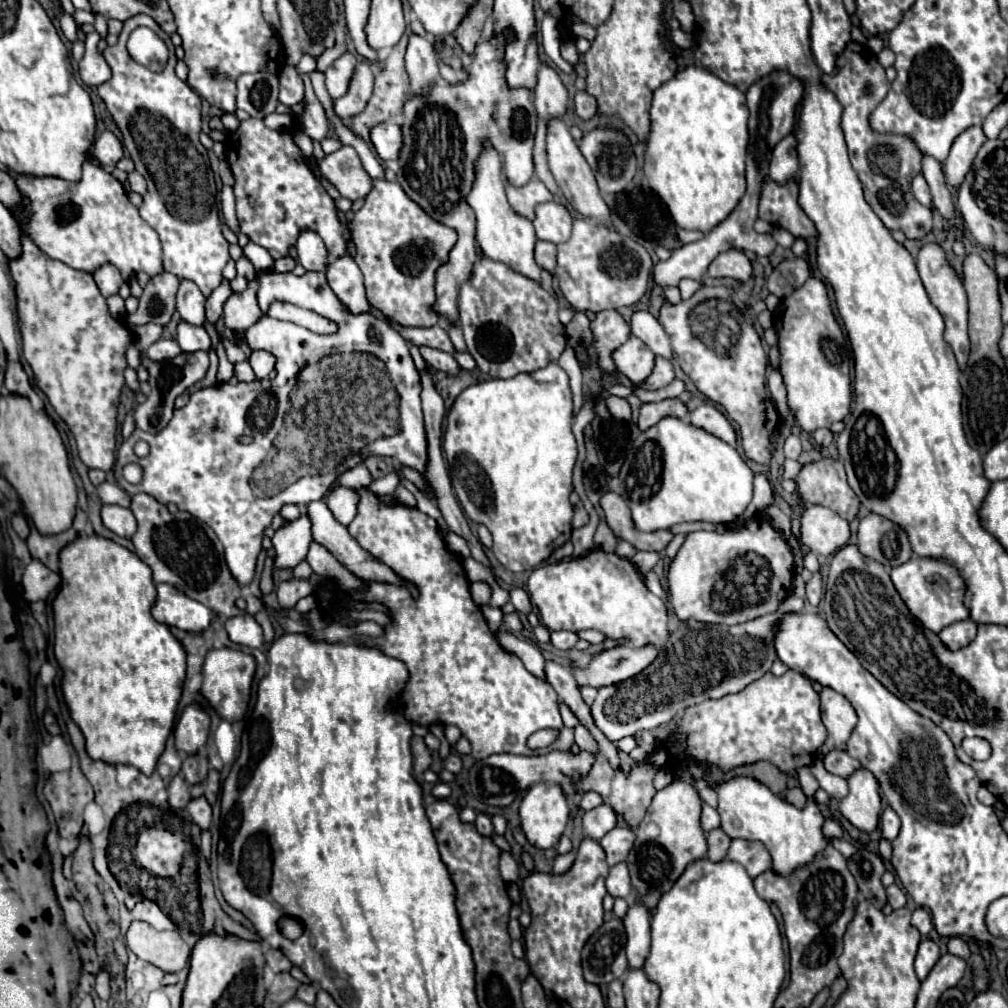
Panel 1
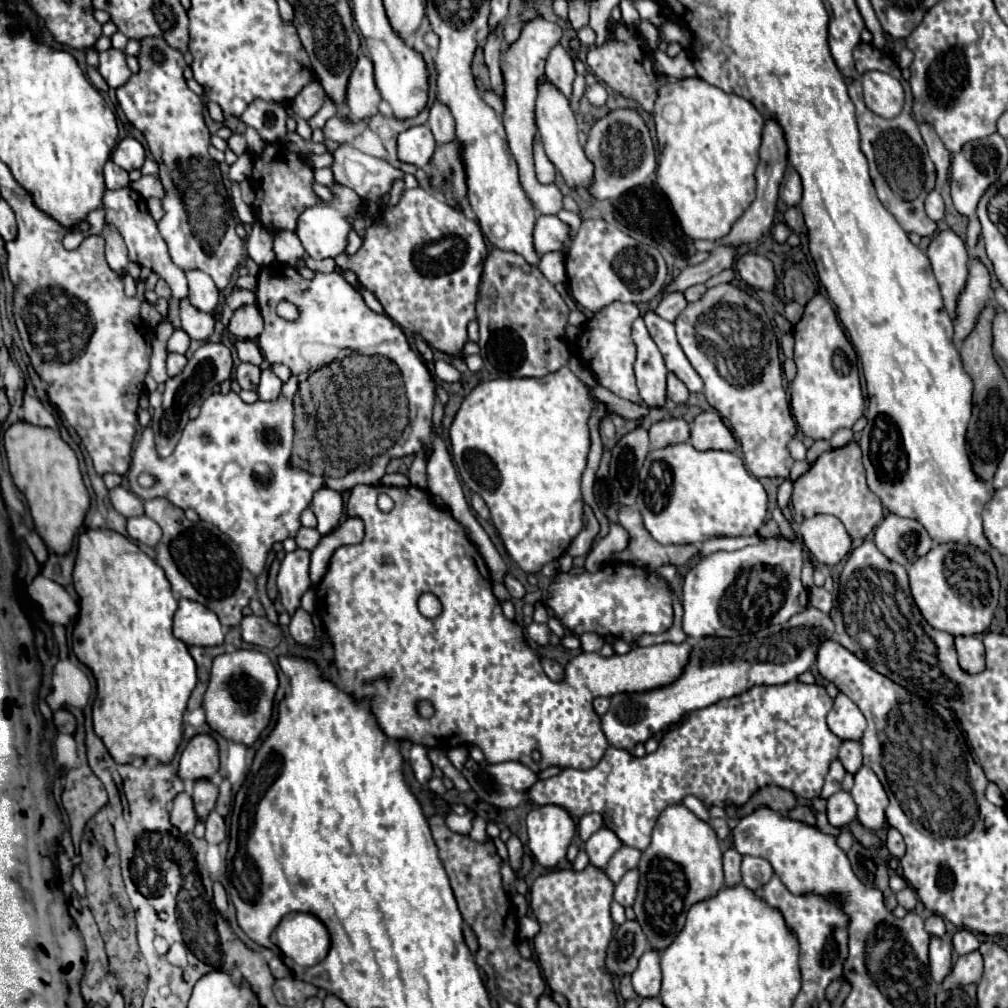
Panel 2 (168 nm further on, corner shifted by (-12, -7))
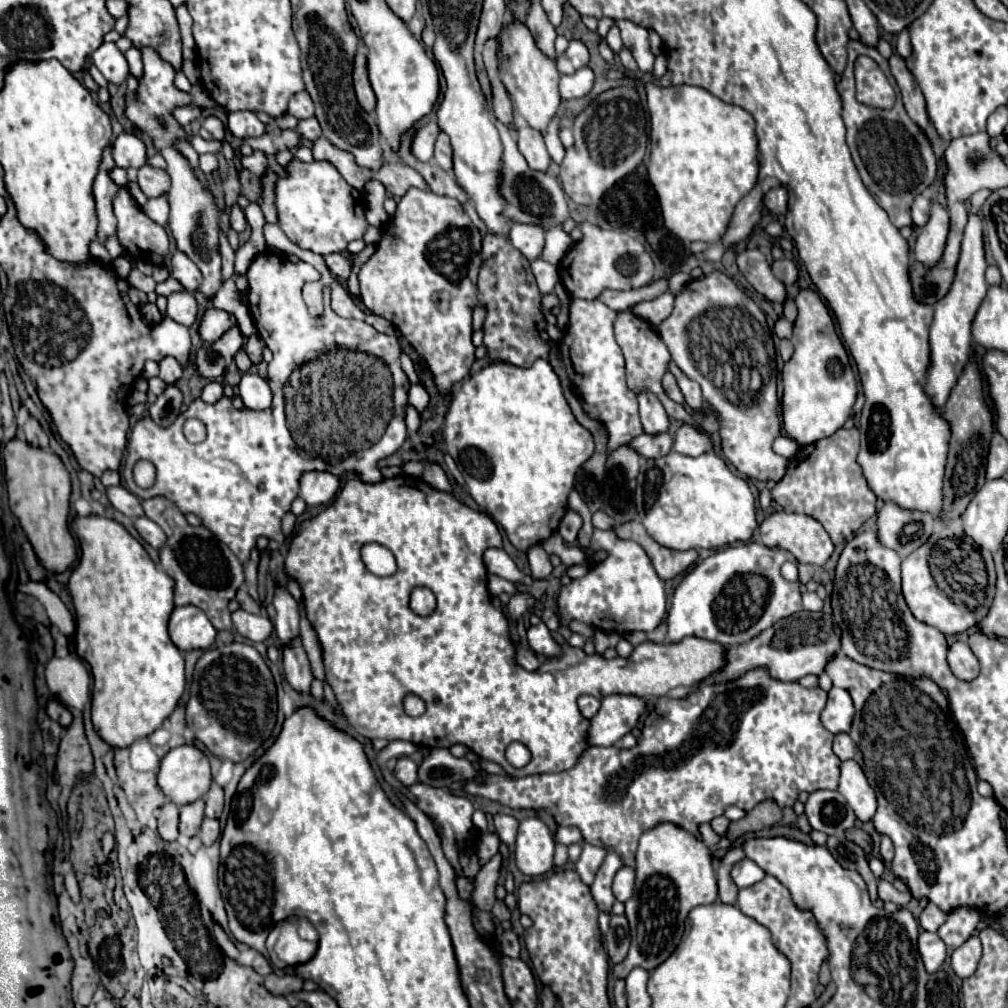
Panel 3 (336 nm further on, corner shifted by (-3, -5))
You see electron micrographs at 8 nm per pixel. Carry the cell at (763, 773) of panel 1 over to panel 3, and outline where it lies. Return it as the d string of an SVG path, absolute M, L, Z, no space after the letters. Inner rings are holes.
M766 800L766 802L760 802L754 810L750 810L742 820L738 822L732 822L730 828L728 828L728 834L726 838L730 842L734 842L736 838L748 834L748 832L758 832L758 830L764 830L768 826L774 826L782 820L782 810L776 802L772 800Z

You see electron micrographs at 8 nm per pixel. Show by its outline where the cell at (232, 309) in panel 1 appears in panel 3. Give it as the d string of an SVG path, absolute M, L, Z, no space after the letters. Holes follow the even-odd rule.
M208 306L200 320L200 338L204 342L216 342L226 330L230 330L236 324L236 318L224 310Z

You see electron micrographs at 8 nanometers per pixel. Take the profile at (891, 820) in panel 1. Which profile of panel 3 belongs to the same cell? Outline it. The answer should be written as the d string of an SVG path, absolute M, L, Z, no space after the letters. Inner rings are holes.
M882 836L882 844L880 844L880 854L882 854L882 860L884 864L890 864L892 858L894 858L894 844L888 836Z

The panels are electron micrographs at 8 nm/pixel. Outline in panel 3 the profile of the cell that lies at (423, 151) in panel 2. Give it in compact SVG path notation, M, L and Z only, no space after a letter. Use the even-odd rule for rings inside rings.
M426 124L424 128L420 128L414 136L414 142L412 142L412 152L418 160L422 162L428 162L434 154L434 142L440 134L440 126L438 124Z

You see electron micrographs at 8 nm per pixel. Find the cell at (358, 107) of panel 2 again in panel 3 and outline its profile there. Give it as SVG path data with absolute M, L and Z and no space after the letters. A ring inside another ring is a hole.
M358 52L356 58L354 58L354 74L352 74L352 78L354 78L354 90L356 90L360 106L366 112L374 112L374 108L376 108L376 96L374 96L374 90L372 90L370 80L368 80L366 54L364 52Z

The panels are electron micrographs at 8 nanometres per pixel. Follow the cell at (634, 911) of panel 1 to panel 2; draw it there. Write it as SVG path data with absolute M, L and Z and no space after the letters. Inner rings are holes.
M651 948L641 956L639 968L633 972L633 988L639 994L639 998L659 996L661 968L659 968L659 952L657 950Z

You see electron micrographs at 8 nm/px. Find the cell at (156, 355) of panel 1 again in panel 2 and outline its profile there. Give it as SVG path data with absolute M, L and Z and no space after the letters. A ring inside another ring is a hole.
M171 352L167 356L167 374L169 376L177 376L185 368L185 364L187 364L187 358L183 354L173 354Z

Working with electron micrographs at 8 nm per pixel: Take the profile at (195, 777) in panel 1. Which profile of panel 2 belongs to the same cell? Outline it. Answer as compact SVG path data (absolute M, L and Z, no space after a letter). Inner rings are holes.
M197 780L193 786L193 802L195 802L195 812L201 820L207 818L207 814L215 808L219 788L213 784L213 780Z

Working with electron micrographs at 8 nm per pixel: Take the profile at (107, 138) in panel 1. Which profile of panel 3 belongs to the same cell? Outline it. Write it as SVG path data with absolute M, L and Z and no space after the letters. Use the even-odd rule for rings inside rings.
M122 132L112 144L116 166L120 168L140 168L146 164L146 146L144 142L128 132Z

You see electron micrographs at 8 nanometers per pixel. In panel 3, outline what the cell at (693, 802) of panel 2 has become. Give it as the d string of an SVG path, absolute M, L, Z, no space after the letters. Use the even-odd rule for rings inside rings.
M702 824L702 826L700 826L700 834L702 834L702 838L704 838L704 844L706 844L710 850L714 850L716 844L720 842L720 836L710 828L710 824Z

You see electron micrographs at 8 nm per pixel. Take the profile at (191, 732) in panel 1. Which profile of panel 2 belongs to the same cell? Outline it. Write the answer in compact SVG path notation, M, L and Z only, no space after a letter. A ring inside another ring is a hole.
M209 734L193 736L179 760L179 776L183 780L213 778L219 768L219 746Z

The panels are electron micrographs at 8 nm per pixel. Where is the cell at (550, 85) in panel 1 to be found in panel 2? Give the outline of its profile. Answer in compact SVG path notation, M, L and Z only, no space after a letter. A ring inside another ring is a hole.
M557 44L549 58L547 58L547 66L545 66L545 76L547 80L565 96L571 98L573 92L573 80L575 80L575 68L573 68L573 56L561 46Z

